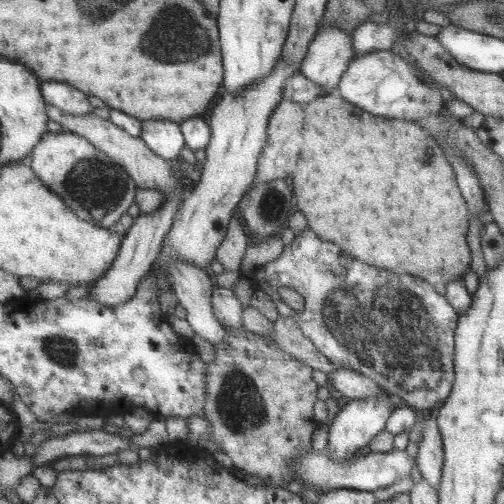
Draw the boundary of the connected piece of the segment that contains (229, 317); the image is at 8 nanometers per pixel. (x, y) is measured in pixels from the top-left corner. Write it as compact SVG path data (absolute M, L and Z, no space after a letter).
M216 284L213 288L211 304L217 320L227 329L244 327L241 320L244 306L236 298L232 289L221 288Z

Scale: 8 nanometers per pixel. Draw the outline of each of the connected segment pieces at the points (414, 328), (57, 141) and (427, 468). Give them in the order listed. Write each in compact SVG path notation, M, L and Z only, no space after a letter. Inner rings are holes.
M310 228L300 233L300 235L296 235L291 244L284 245L284 250L278 259L268 262L268 264L265 264L264 266L258 267L248 280L252 283L255 291L260 290L261 292L268 294L269 298L274 302L279 316L292 318L296 324L300 326L300 330L303 332L304 337L308 338L316 346L317 350L323 356L328 358L328 360L334 365L335 369L344 367L355 370L356 372L374 380L380 388L390 394L390 396L395 397L404 406L414 408L418 412L423 413L425 410L430 412L436 404L444 402L446 398L448 398L450 392L452 392L455 379L455 330L458 325L460 314L450 306L445 296L438 294L434 287L426 282L426 280L414 278L414 276L410 276L410 274L402 274L402 276L400 276L400 274L394 274L394 272L390 272L390 270L378 270L378 268L374 268L374 266L362 264L362 262L354 260L348 252L342 252L342 248L338 248L333 242L326 242L326 240L318 238L316 233ZM280 287L294 289L304 297L305 308L302 312L292 310L288 304L285 304L281 300L280 294L278 293Z
M76 132L46 133L28 162L55 193L64 197L82 220L92 221L102 228L112 230L134 202L137 183L133 177L113 157Z
M425 417L424 434L419 442L419 453L416 456L417 467L432 487L438 488L442 480L444 447L442 432L436 418Z

